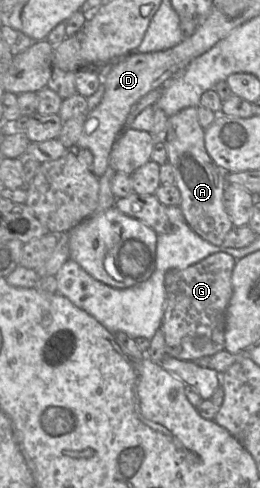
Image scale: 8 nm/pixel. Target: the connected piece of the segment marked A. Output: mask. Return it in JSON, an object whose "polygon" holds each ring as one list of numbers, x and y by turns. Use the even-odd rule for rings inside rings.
{"polygon":[[196,107,184,108,168,117,164,144,168,162,175,172,175,185,181,194,180,209,189,227,202,239,215,246,222,246,226,235,233,229,223,202,226,173,211,159,204,143,205,129,198,121]]}

